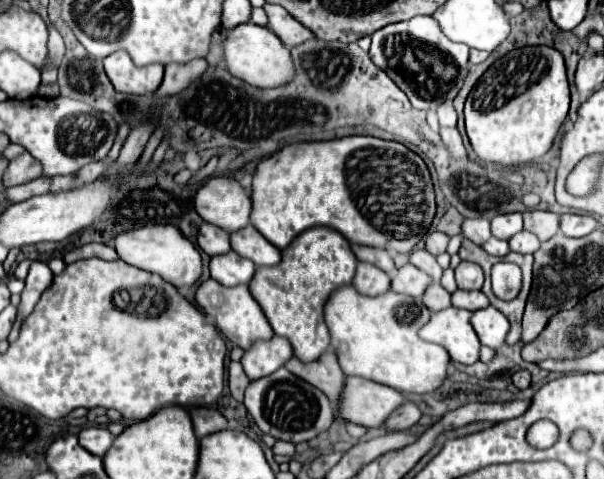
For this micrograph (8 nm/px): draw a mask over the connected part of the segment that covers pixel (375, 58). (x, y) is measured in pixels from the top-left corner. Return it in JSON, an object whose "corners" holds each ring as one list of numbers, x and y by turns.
{"corners":[[413,17,411,21,387,25,375,31,371,39,371,61,405,91,415,109,435,111,441,103,453,101,469,73,469,47,447,39,433,17]]}

